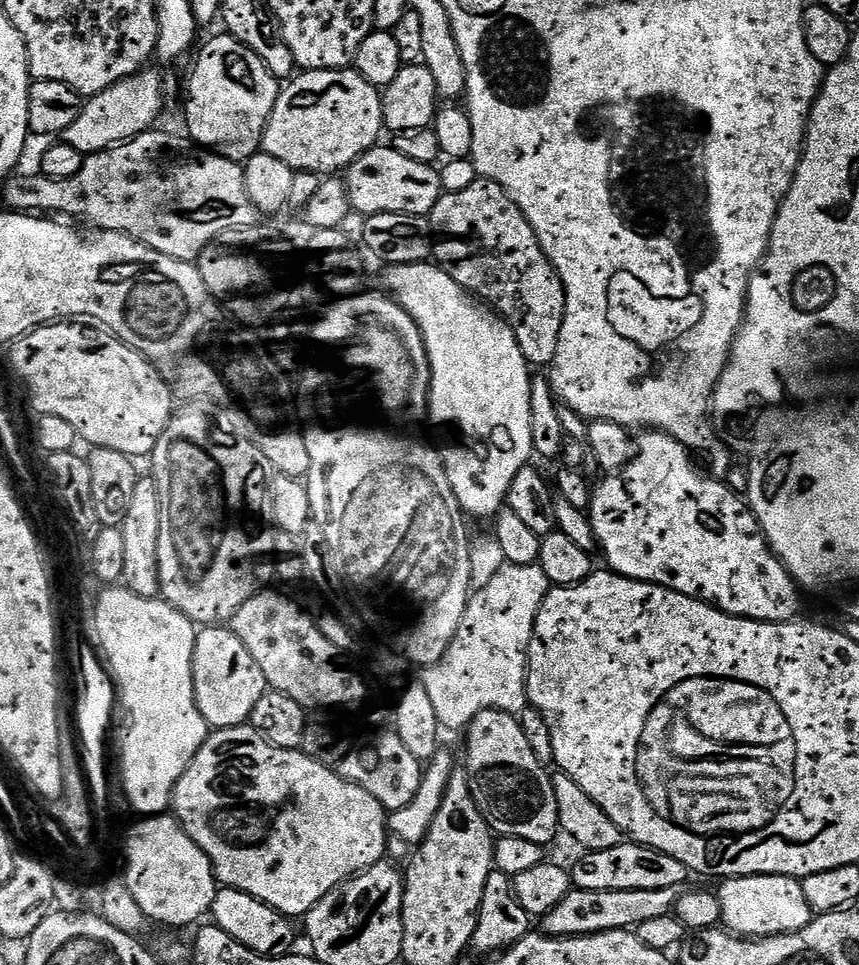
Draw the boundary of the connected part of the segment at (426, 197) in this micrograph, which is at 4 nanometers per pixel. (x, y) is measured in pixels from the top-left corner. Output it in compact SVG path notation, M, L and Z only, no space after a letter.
M377 146L362 153L353 164L348 165L346 183L348 197L353 209L365 218L379 212L405 212L406 214L428 216L442 195L440 173L433 165L414 162L414 158L406 158L406 154L402 154L398 149L391 146L385 146L385 148Z

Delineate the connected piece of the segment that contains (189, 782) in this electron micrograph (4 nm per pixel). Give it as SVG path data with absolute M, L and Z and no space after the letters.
M247 723L239 724L236 728L217 728L208 735L206 742L198 750L198 754L194 754L194 762L190 762L186 774L182 774L182 778L178 778L178 786L172 791L170 808L186 830L188 837L203 850L206 858L210 858L212 873L223 887L242 890L246 894L266 902L274 910L278 910L283 916L289 918L307 916L311 908L318 906L318 902L322 902L322 898L326 898L326 894L330 894L330 890L351 880L359 872L365 872L379 860L385 859L384 851L388 848L388 840L390 841L386 810L380 805L378 798L374 798L374 794L362 790L362 786L350 782L346 778L342 778L335 767L310 758L303 750L286 750L268 744L266 738L262 738L262 734L255 732Z

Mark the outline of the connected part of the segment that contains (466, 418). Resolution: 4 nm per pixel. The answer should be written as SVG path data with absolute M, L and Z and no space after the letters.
M435 263L390 264L383 270L385 271L384 284L392 291L391 299L411 314L414 322L420 328L420 333L424 335L424 345L428 351L428 361L432 367L432 385L428 391L427 419L430 421L430 424L432 420L434 427L440 428L440 440L444 443L444 448L442 447L442 459L444 461L444 469L446 470L446 478L450 478L450 486L458 498L460 507L464 509L469 517L495 517L505 507L508 491L510 490L510 482L514 482L518 470L529 467L531 460L528 459L533 459L534 456L532 435L530 434L530 394L532 393L533 373L530 371L528 360L518 346L518 338L514 334L514 330L504 321L504 317L485 306L477 297L471 295L462 286L458 286L458 282L454 282L454 278L450 278L450 274L446 274L443 268L437 266Z

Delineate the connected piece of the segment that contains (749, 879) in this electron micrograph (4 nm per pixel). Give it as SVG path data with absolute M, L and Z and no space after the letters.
M730 876L721 884L720 919L733 936L755 938L797 932L813 918L803 883L795 876Z

